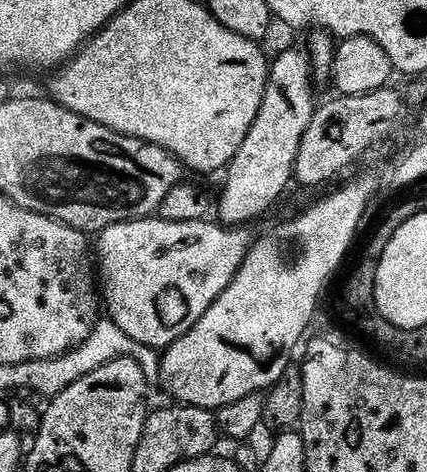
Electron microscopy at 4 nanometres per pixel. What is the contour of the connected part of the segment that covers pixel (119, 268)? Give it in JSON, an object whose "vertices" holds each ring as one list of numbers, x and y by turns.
{"vertices":[[132,219,108,225,98,234,97,273,114,326,148,350,166,350,202,319,238,275,253,244,247,231,214,220]]}

